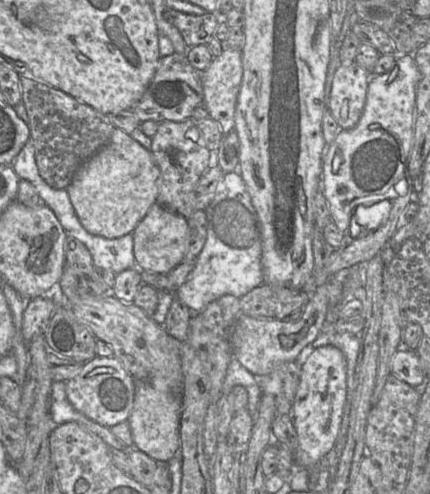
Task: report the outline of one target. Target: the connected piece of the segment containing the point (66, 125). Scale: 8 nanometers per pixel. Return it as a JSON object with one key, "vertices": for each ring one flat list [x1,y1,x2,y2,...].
{"vertices":[[20,76,20,88,39,174,50,187,66,189,78,168,109,142,115,126,106,114,45,83]]}

